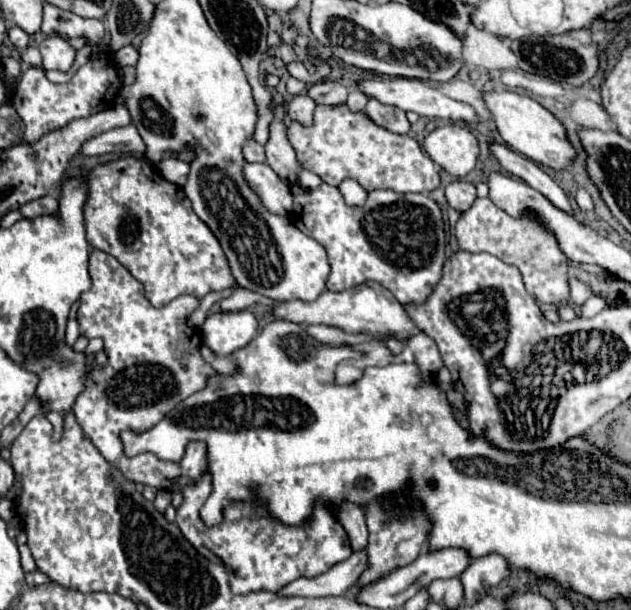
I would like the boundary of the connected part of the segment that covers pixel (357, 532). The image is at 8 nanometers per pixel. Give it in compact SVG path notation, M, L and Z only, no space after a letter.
M343 502L337 508L337 520L343 524L351 548L353 550L365 550L367 548L367 524L365 524L365 512L361 506L355 506L351 502Z

